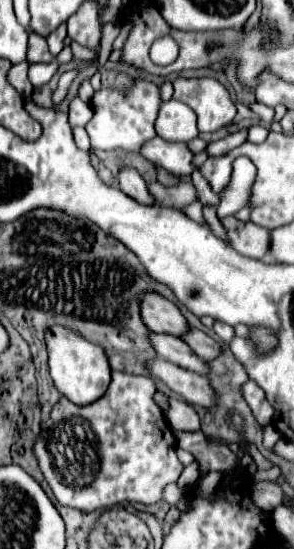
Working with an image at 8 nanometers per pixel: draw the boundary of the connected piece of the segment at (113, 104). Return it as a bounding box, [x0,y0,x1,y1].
[85,78,163,152]

